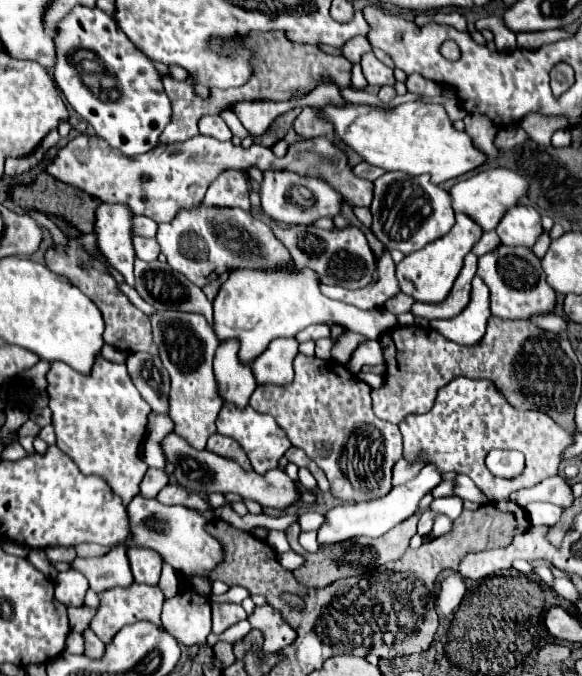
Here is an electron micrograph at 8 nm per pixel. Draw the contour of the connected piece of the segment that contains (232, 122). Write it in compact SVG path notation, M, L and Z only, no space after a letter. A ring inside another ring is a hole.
M231 109L224 110L220 116L226 122L228 127L230 127L234 136L238 136L241 139L248 136L248 131L243 127L242 123Z

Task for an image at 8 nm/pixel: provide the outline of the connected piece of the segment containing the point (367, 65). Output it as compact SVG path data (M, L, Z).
M366 53L362 57L362 73L368 81L368 85L394 85L394 73L390 67L386 67L384 63L380 63L374 53Z

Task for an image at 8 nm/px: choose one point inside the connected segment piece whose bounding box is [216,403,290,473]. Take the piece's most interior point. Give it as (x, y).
(261, 438)

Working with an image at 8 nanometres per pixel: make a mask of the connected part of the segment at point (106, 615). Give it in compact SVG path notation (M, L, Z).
M130 585L130 587L114 587L104 593L100 593L100 607L96 611L96 617L92 619L90 629L104 641L110 643L110 639L124 627L142 619L148 619L156 625L160 625L160 613L162 613L162 603L164 603L164 593L160 587L152 585Z

